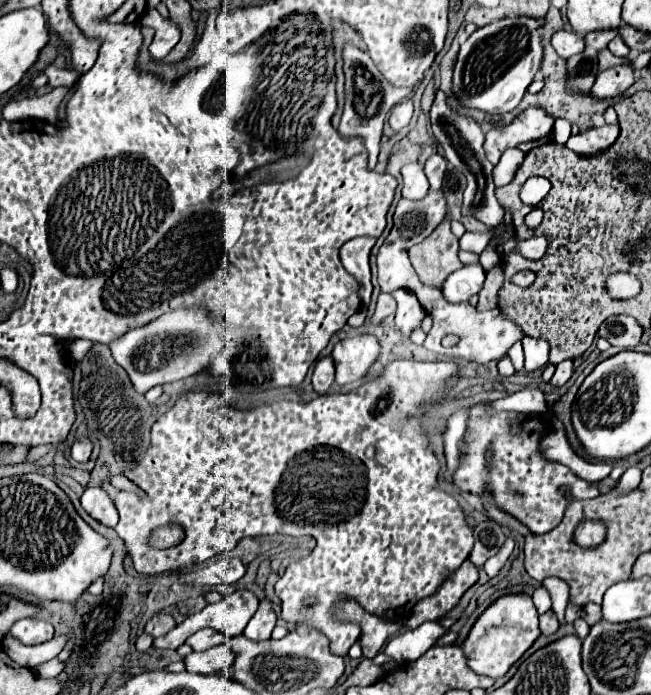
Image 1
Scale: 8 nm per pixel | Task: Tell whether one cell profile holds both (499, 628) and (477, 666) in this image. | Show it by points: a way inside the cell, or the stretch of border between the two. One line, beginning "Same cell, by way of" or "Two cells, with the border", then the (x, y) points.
Same cell, by way of (487, 646)

